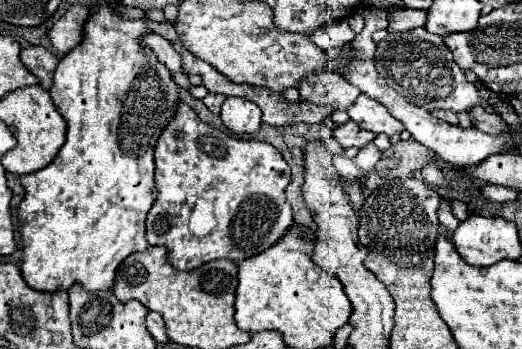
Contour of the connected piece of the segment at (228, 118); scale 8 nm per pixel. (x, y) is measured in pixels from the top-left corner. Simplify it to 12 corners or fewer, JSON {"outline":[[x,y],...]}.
{"outline":[[226,98],[220,118],[234,134],[260,126],[260,108],[246,98]]}

